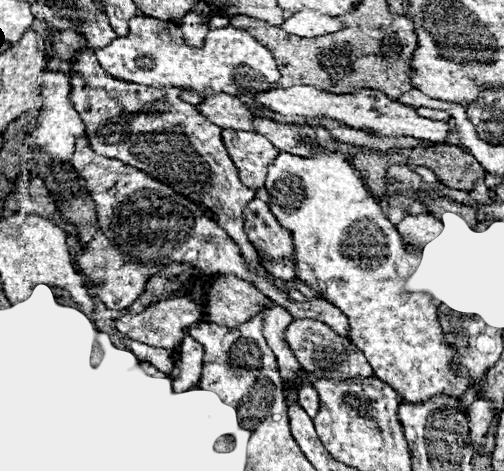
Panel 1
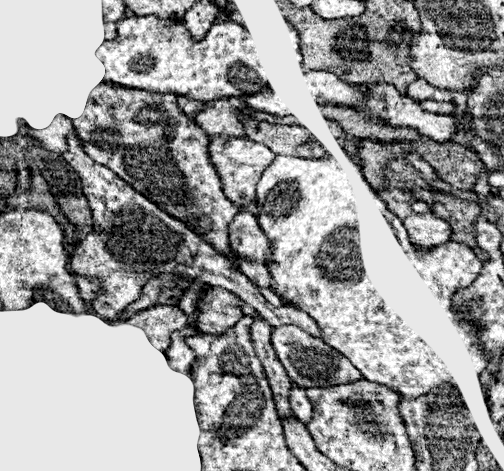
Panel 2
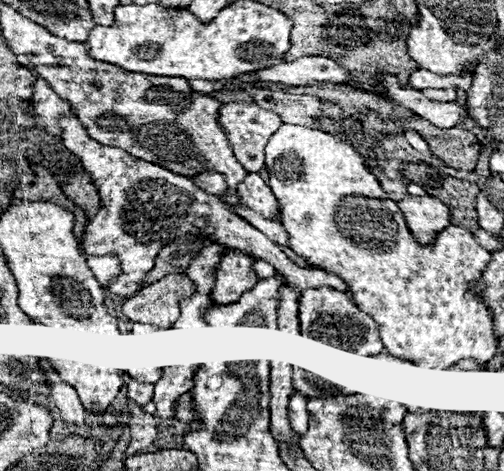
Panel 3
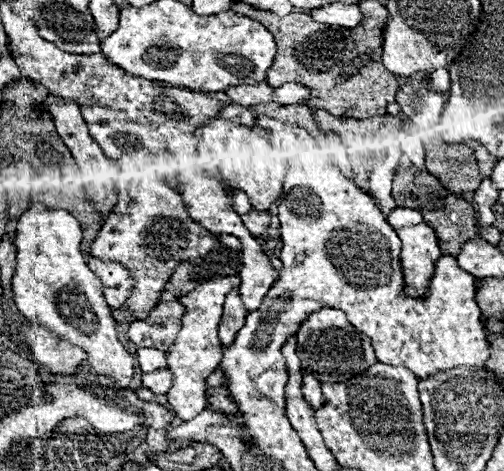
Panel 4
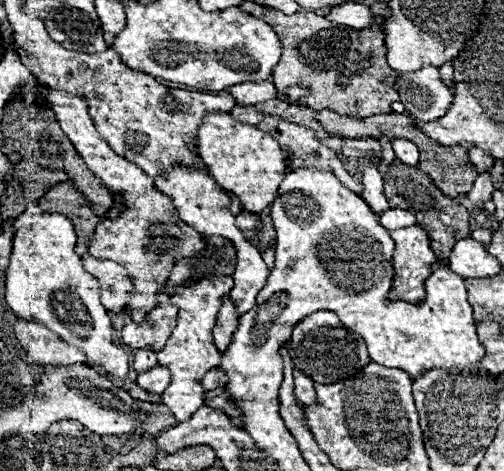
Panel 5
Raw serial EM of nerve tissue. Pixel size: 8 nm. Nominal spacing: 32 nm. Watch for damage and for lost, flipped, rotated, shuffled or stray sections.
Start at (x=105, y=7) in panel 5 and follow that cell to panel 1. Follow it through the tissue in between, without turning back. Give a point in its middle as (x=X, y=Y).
(x=118, y=6)

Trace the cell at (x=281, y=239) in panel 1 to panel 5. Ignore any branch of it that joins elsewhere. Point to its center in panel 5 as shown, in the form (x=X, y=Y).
(x=247, y=222)

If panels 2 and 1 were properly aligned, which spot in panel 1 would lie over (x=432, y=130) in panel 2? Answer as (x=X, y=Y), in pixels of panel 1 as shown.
(x=428, y=134)

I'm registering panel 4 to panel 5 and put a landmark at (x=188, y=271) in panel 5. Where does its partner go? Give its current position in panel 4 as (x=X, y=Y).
(x=194, y=270)

